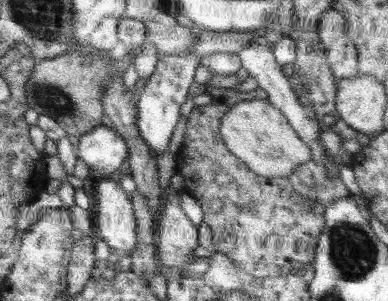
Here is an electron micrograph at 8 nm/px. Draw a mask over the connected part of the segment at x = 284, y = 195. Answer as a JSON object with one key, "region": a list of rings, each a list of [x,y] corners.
{"region":[[[225,103],[207,104],[195,107],[189,114],[184,145],[181,148],[183,158],[178,162],[179,172],[183,172],[185,189],[202,206],[203,221],[213,233],[215,250],[237,262],[241,271],[257,278],[304,272],[316,255],[317,240],[325,227],[325,207],[297,194],[288,178],[267,178],[251,172],[226,148],[219,130],[220,121],[230,108]]]}

